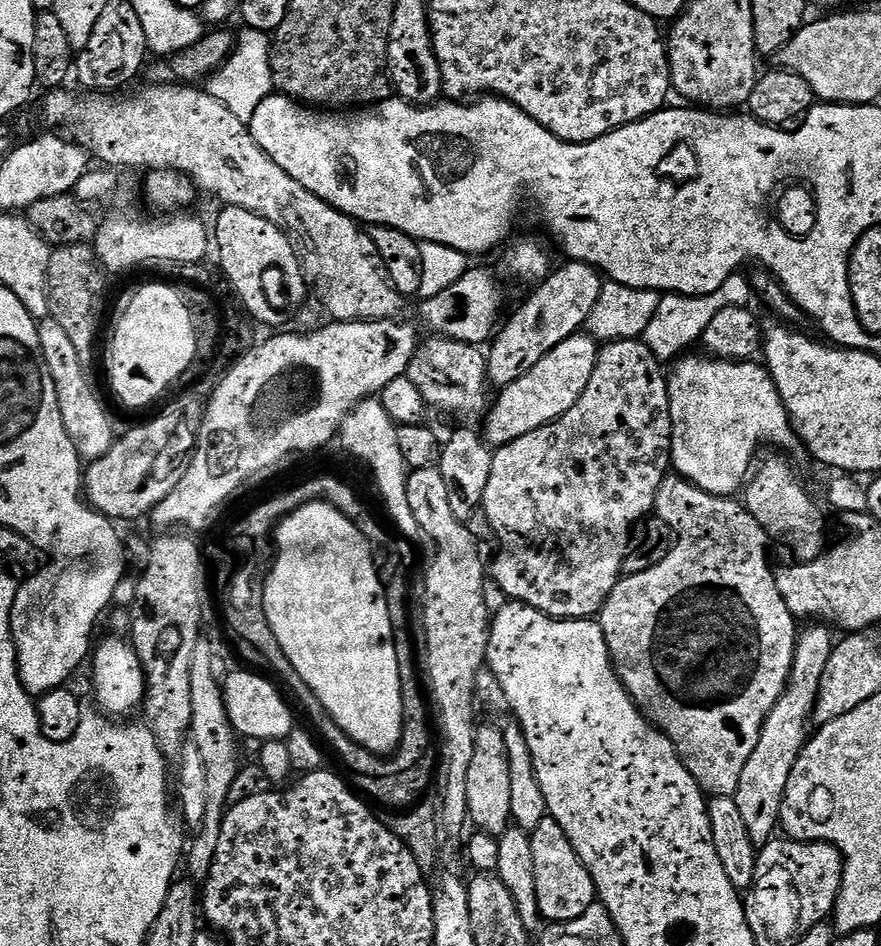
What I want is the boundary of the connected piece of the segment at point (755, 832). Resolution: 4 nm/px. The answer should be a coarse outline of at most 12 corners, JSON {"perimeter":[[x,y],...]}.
{"perimeter":[[788,684],[734,799],[757,846],[777,835],[809,739],[810,684]]}

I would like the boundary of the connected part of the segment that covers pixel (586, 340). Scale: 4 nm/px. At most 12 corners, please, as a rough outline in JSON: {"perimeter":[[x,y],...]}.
{"perimeter":[[571,336],[503,385],[482,427],[501,448],[566,414],[598,344]]}

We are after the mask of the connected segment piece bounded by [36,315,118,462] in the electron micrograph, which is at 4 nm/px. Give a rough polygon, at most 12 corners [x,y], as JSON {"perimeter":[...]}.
{"perimeter":[[53,316],[37,323],[66,434],[81,461],[102,458],[118,431],[86,361]]}

